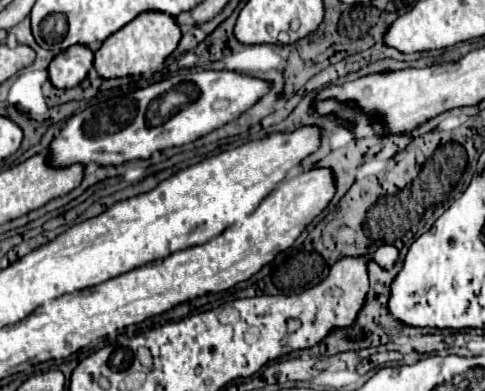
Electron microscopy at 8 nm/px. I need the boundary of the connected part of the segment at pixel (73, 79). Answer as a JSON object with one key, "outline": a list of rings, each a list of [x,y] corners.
{"outline":[[[71,46],[57,54],[49,64],[49,80],[55,88],[75,88],[91,70],[93,52],[85,46]]]}

